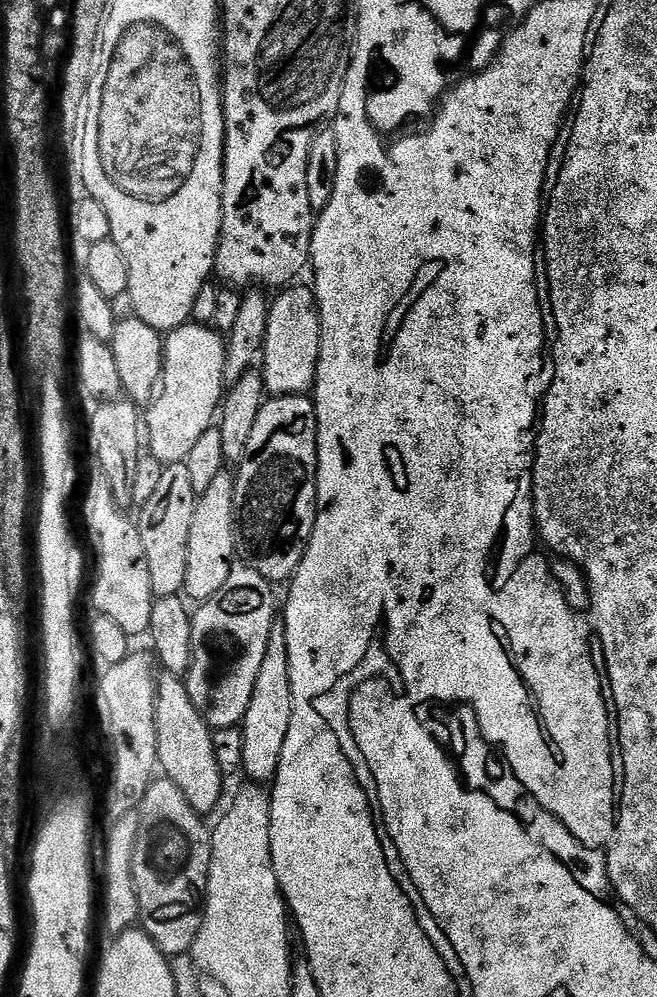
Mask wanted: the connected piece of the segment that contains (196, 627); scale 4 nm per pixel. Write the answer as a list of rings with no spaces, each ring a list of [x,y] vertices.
[[[247,566],[233,567],[230,578],[222,585],[222,590],[214,598],[203,601],[200,609],[192,612],[192,661],[188,667],[186,683],[190,702],[202,714],[208,727],[234,728],[243,721],[250,706],[250,694],[254,694],[254,681],[258,678],[258,669],[262,666],[262,657],[270,642],[272,627],[278,622],[278,600],[272,597],[273,585]]]

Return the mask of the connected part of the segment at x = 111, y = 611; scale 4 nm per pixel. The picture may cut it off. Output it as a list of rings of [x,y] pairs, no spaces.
[[[96,474],[96,477],[88,484],[88,493],[84,496],[84,524],[88,527],[88,536],[92,539],[92,548],[96,551],[96,585],[92,588],[92,604],[97,609],[95,610],[99,615],[111,618],[118,626],[122,626],[122,630],[126,630],[129,638],[136,638],[136,636],[144,636],[150,626],[150,610],[154,610],[154,597],[152,594],[152,587],[150,586],[150,570],[146,566],[146,550],[142,550],[142,538],[140,537],[139,527],[127,516],[125,509],[117,504],[114,494],[110,490],[110,482],[105,480],[103,475]]]

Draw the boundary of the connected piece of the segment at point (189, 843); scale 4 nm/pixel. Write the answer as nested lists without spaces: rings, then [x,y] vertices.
[[[166,778],[153,779],[152,785],[146,790],[144,797],[138,801],[138,808],[140,808],[140,816],[138,815],[136,845],[132,851],[132,877],[134,878],[134,886],[138,894],[138,906],[140,907],[138,924],[143,932],[155,942],[158,950],[162,950],[165,956],[169,958],[175,958],[175,956],[182,955],[183,952],[184,955],[191,953],[194,942],[198,938],[198,930],[202,930],[204,898],[208,891],[208,875],[212,865],[212,834],[209,825],[204,825],[205,817],[201,813],[196,812],[194,806],[190,806],[190,802],[186,802],[182,790],[178,790],[178,786],[174,786],[174,782],[170,782]]]

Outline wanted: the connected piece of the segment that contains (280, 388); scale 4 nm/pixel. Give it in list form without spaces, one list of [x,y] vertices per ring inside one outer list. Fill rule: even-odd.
[[[288,286],[279,293],[277,300],[271,301],[266,322],[266,338],[262,353],[262,375],[264,391],[269,397],[302,396],[311,393],[316,387],[316,371],[318,370],[318,354],[320,353],[320,311],[315,291],[311,287],[296,288]]]

